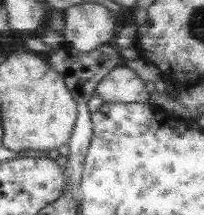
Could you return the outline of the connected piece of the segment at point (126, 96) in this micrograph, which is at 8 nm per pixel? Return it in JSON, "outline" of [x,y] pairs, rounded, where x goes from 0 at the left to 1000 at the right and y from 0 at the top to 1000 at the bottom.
{"outline":[[[588,302],[480,391],[475,428],[520,474],[716,474],[735,460],[735,423],[706,386],[652,321]]]}

